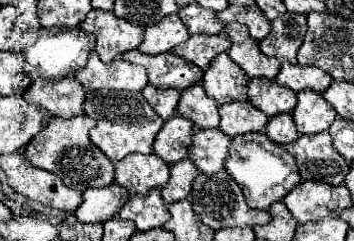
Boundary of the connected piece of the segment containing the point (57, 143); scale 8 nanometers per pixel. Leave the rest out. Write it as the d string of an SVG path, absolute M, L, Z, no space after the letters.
M88 116L74 118L50 118L48 126L40 130L26 146L26 156L32 166L56 174L66 186L84 192L88 186L102 188L114 180L114 164L90 142L88 126L94 126L94 120Z

